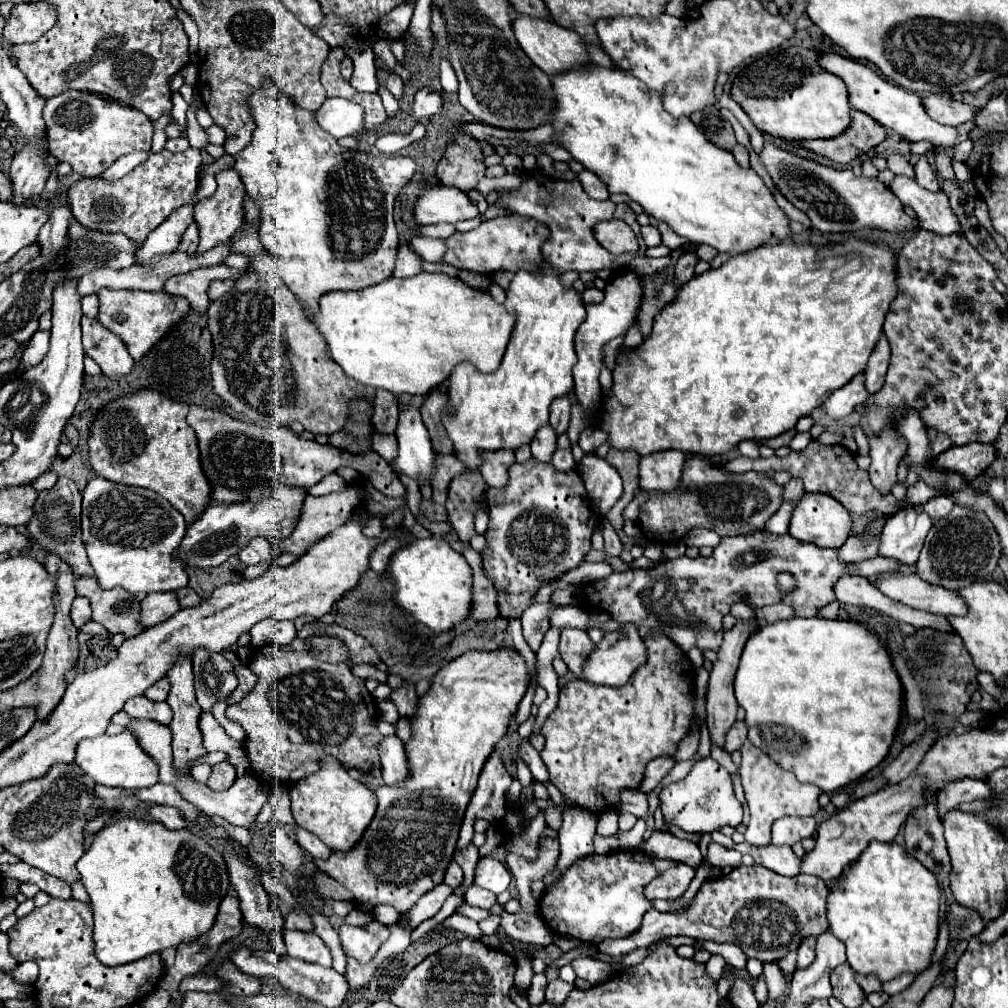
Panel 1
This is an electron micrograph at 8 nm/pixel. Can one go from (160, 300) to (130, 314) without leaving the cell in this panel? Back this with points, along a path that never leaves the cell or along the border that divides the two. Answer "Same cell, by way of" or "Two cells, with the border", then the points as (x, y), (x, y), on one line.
Same cell, by way of (145, 307)

